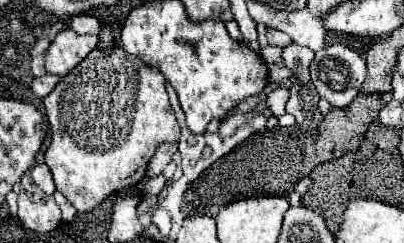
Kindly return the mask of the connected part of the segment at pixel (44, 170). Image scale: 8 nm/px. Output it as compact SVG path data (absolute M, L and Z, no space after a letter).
M43 163L43 165L35 165L31 169L31 177L33 181L47 193L47 195L53 195L55 193L55 183L53 183L53 177L51 177L51 171L49 167Z

